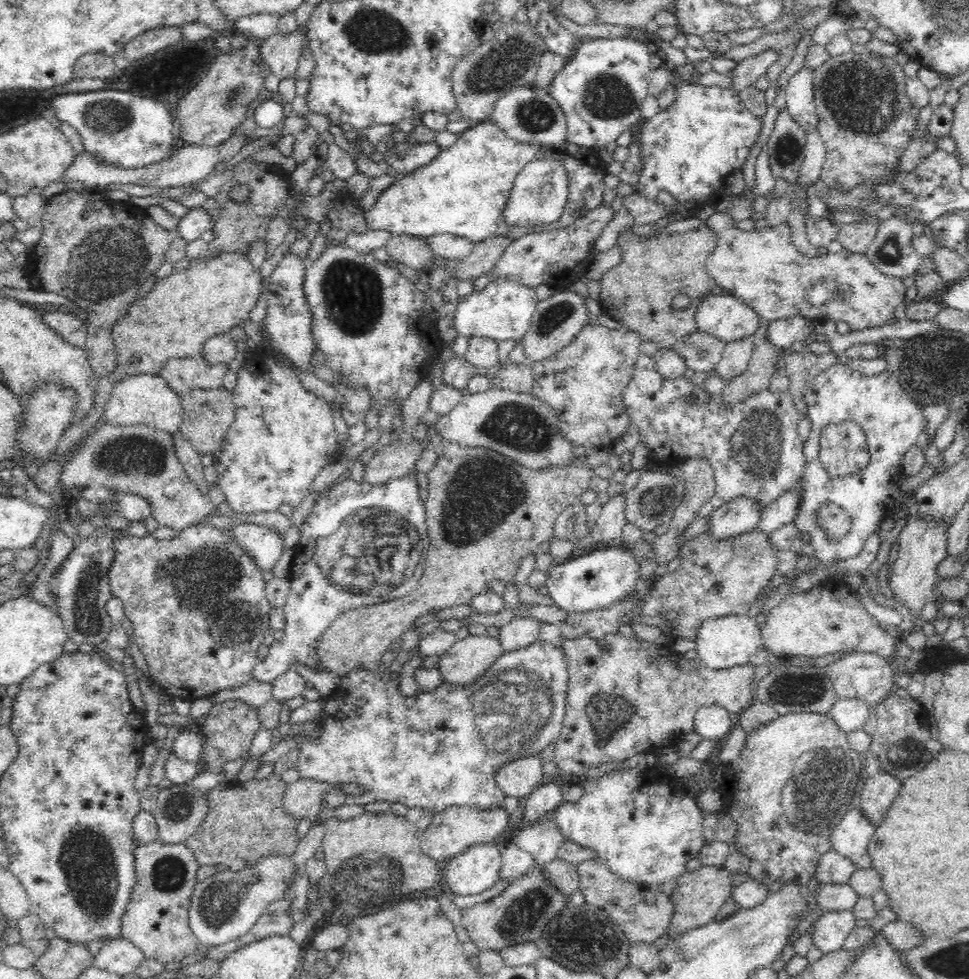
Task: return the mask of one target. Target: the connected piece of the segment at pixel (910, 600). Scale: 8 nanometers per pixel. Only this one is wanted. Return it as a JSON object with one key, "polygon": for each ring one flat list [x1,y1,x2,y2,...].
{"polygon":[[914,517,900,531,898,543,898,560,892,564,892,572,888,575,887,583,892,594,902,605,908,608,921,622,921,610,928,603,936,600,935,586,940,576,938,564,948,558,947,530,951,522,936,522,933,518]]}

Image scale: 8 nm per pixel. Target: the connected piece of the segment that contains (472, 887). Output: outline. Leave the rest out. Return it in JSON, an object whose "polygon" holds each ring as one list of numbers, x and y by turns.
{"polygon":[[494,839,470,846,443,865,443,879,452,894,480,894,500,880,502,849,496,844]]}

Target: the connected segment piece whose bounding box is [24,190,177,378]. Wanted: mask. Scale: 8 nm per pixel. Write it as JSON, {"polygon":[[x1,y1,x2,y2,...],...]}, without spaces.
{"polygon":[[66,190,62,193,51,196,46,200,42,207,41,222,42,236,35,247,33,247,27,254,27,263,24,266,25,277,28,279,32,290,42,290,60,294,60,296,64,296,64,298,68,298,68,300,75,302,81,310,86,312,86,344,82,349,86,353,86,358,89,360,94,374,96,374,98,378,105,377,108,373,112,373,117,365,117,350,116,346,114,346,113,338,111,337,111,330,117,323,117,320,121,319,121,316,127,311,129,304,134,302,134,299,138,294,138,290,140,289,140,286,146,282,146,278,148,278,150,274,155,274,156,270,165,263,166,252,168,252,170,244,172,244,174,239,177,237,177,232,164,230,162,226,156,224,156,222,148,216,144,209,134,206,130,201,121,202,115,198,108,199,107,197,88,198,80,192]]}

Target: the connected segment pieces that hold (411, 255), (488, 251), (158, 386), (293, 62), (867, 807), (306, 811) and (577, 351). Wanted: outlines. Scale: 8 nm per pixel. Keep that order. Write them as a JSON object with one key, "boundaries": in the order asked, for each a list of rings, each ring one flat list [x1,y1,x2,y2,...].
{"boundaries":[[[393,235,388,239,385,249,394,262,415,270,425,269,430,260,436,257,425,239,412,235]],[[494,236,475,243,471,253,451,269,450,275,458,278,458,281,480,278,484,273,494,269,511,241,504,236]],[[137,374,122,379,113,386,104,407,104,421,118,426,143,424,170,434,176,433,184,418,181,399,159,374]],[[305,24,298,26,294,34,274,35,262,41,259,53,276,77,296,79,295,72,306,46,309,40]],[[883,770,866,778,858,806,872,824,877,825,883,820,894,799,900,794,902,783,902,780]],[[300,777,287,785,282,808,297,820,310,818,314,821,322,807,322,798,328,794,330,785,326,782]],[[596,322,588,323,574,337,574,340,563,346,558,352,544,360,530,363,534,373,534,397,546,402,559,417,559,428,564,437,573,446,584,446,586,449,595,447,614,450,617,442,632,426,630,417,625,413,621,402,622,390,631,381,635,366,640,356,640,344,643,342,636,331,622,327,610,329]]]}

